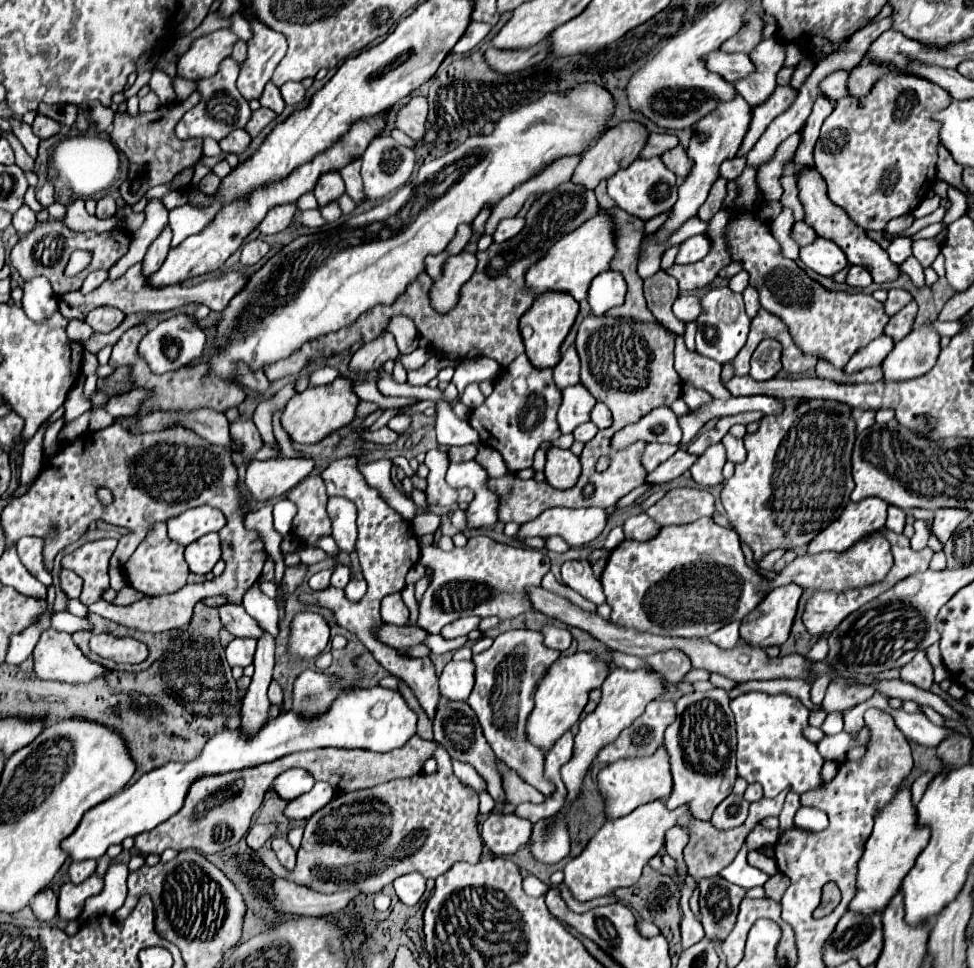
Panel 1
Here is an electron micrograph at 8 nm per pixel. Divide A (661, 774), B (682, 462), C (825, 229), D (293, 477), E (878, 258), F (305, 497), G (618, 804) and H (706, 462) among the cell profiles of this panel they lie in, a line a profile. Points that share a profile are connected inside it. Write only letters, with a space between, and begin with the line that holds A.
A G
B
C E
D
F
H

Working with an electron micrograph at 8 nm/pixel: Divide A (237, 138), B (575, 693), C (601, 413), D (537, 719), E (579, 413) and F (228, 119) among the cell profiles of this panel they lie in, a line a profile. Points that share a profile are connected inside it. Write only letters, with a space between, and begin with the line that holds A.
A
B D
C
E
F

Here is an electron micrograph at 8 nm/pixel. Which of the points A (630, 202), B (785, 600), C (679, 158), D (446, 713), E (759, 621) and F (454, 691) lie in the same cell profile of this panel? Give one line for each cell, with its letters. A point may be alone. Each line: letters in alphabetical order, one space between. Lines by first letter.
A
B E
C
D
F

